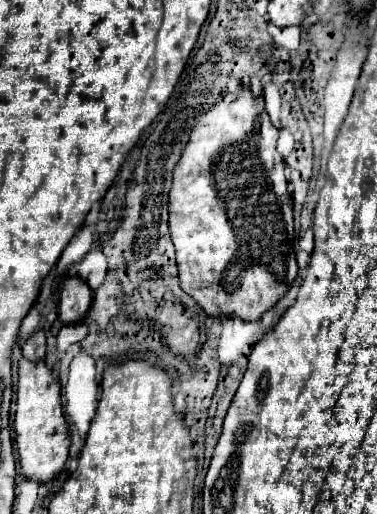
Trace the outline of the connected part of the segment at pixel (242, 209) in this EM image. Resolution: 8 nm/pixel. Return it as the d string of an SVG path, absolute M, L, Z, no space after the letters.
M239 86L235 92L223 94L217 100L217 104L195 124L195 128L191 130L189 144L173 170L173 186L169 192L169 230L171 230L173 244L175 244L179 280L181 280L183 292L187 292L203 308L203 312L207 316L237 316L245 322L257 322L257 320L261 320L261 316L267 310L271 310L287 294L287 290L291 288L291 282L297 276L297 260L295 260L295 252L293 252L293 238L295 238L295 234L293 234L293 200L287 192L287 180L283 174L285 164L277 152L277 136L279 136L279 130L271 124L263 98L255 100L249 88Z

